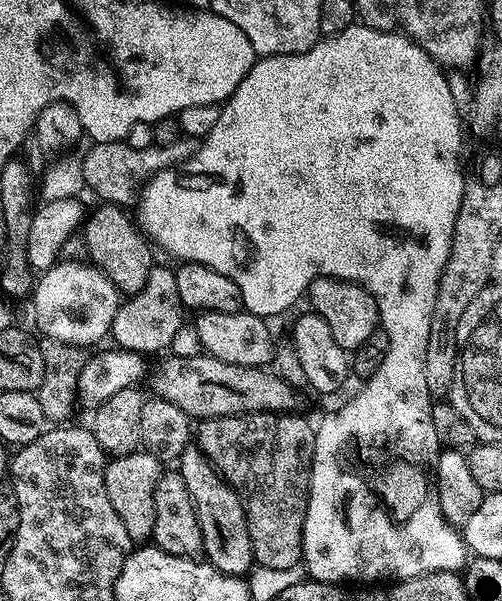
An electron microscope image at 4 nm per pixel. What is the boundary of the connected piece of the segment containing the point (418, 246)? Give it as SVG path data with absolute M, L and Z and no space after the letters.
M359 22L351 24L346 30L339 32L337 36L326 36L317 40L316 45L305 52L295 52L289 56L265 56L257 59L252 68L246 74L246 78L242 78L242 82L234 90L234 94L224 101L218 122L214 122L214 126L210 130L208 136L200 140L200 149L190 158L186 158L180 164L175 164L172 168L163 168L158 174L154 174L148 180L148 183L140 189L138 203L135 205L135 219L138 221L138 227L145 237L157 249L160 248L164 252L169 252L172 256L177 256L177 261L187 262L189 264L201 264L202 266L210 266L210 270L218 270L218 274L226 274L226 278L234 278L234 282L238 285L238 290L242 290L242 302L244 303L243 311L254 314L255 316L263 316L265 318L273 318L272 316L280 316L296 299L303 297L307 293L308 288L320 276L335 276L338 280L352 280L355 284L360 284L370 293L376 300L376 305L380 311L379 327L388 335L388 349L386 350L386 358L382 358L382 366L378 366L378 370L373 376L367 377L363 381L364 389L357 394L353 400L348 400L333 416L325 418L316 428L316 445L314 446L314 454L312 455L312 479L308 481L308 509L306 510L306 522L304 523L304 555L303 563L306 565L306 572L311 579L319 580L322 584L340 584L341 582L352 582L348 580L372 580L368 582L384 582L380 580L398 581L409 580L415 576L424 576L427 572L455 572L459 573L465 567L466 545L463 535L455 527L449 525L444 519L440 503L438 502L438 494L433 477L430 473L433 471L437 456L442 451L442 446L438 442L438 434L434 434L434 418L432 417L433 397L429 396L426 390L426 342L430 342L430 322L434 314L434 298L438 294L438 282L440 276L444 272L444 267L448 261L450 254L450 246L452 245L452 231L454 230L454 218L458 218L458 206L462 202L462 194L464 193L464 185L466 177L460 169L460 124L462 128L462 112L456 109L456 96L452 93L452 88L448 85L445 69L436 61L430 58L430 54L426 54L426 50L422 50L414 41L409 40L407 36L399 31L383 32L382 30L374 30L367 28L365 24Z

